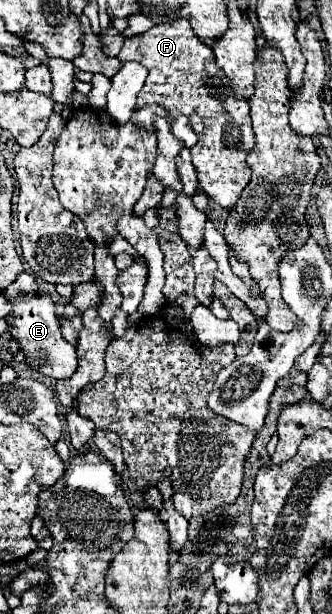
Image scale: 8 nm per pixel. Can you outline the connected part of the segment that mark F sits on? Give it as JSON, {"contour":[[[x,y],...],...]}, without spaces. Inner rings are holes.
{"contour":[[[181,18],[171,24],[153,26],[145,34],[127,38],[119,52],[119,60],[135,60],[149,70],[147,82],[137,98],[137,108],[161,104],[171,114],[171,118],[179,118],[181,114],[201,116],[205,128],[201,134],[197,134],[197,144],[189,148],[199,186],[219,206],[233,208],[251,180],[251,170],[245,158],[255,146],[255,134],[251,130],[247,100],[241,100],[233,94],[225,72],[215,64],[213,50],[205,46],[193,34],[189,22]]]}

